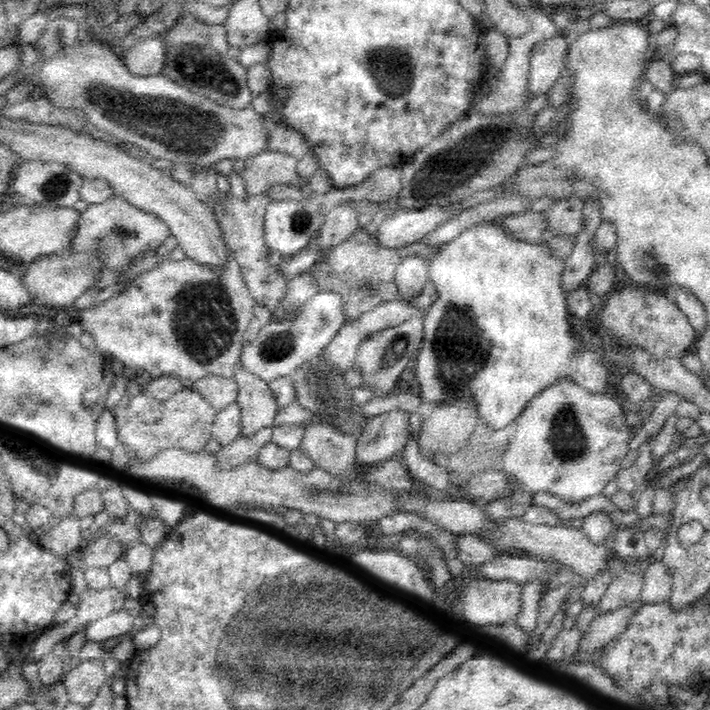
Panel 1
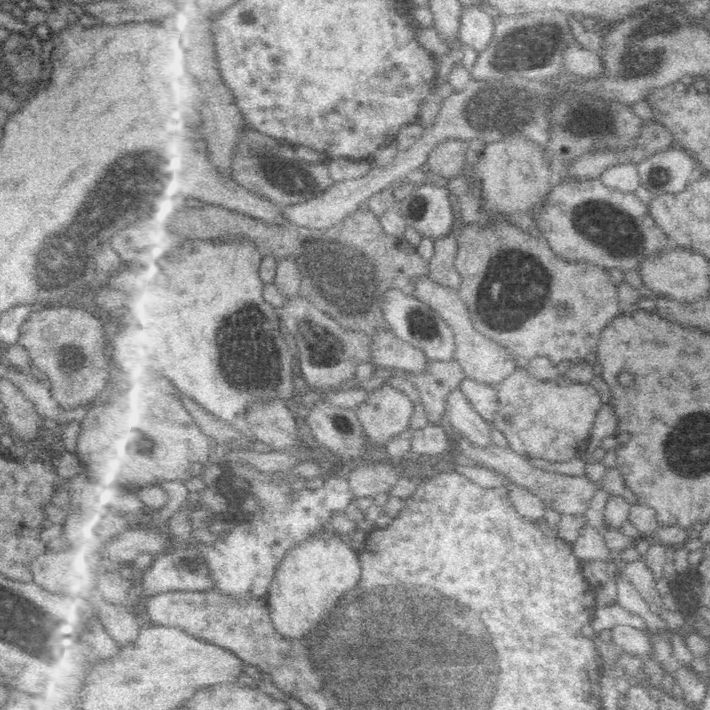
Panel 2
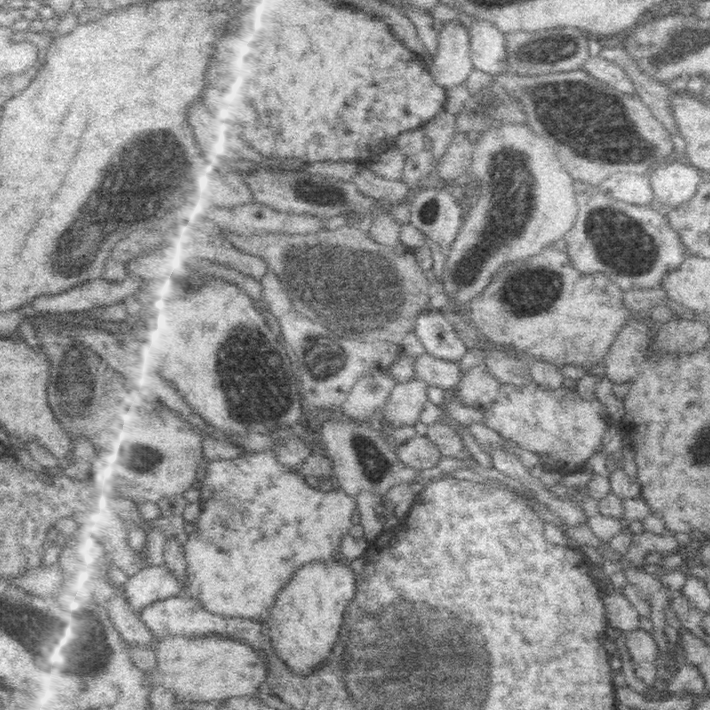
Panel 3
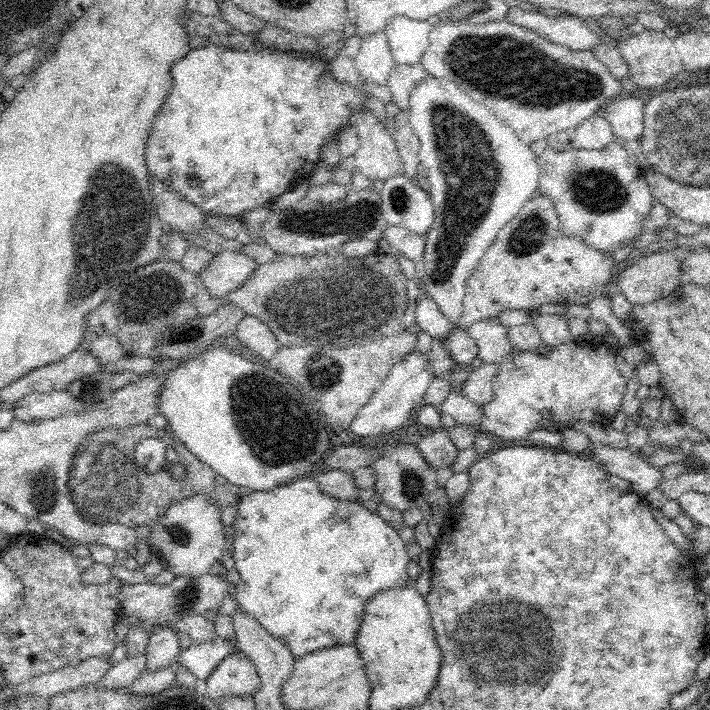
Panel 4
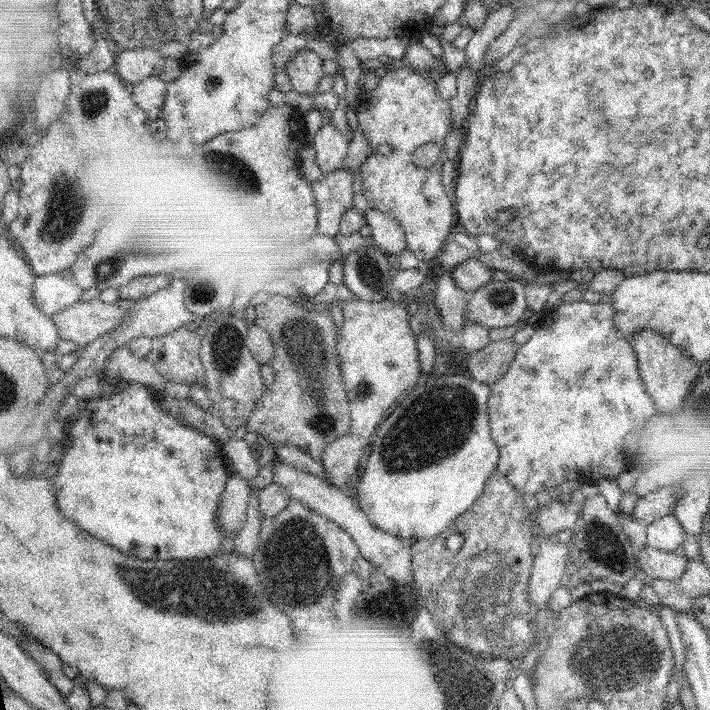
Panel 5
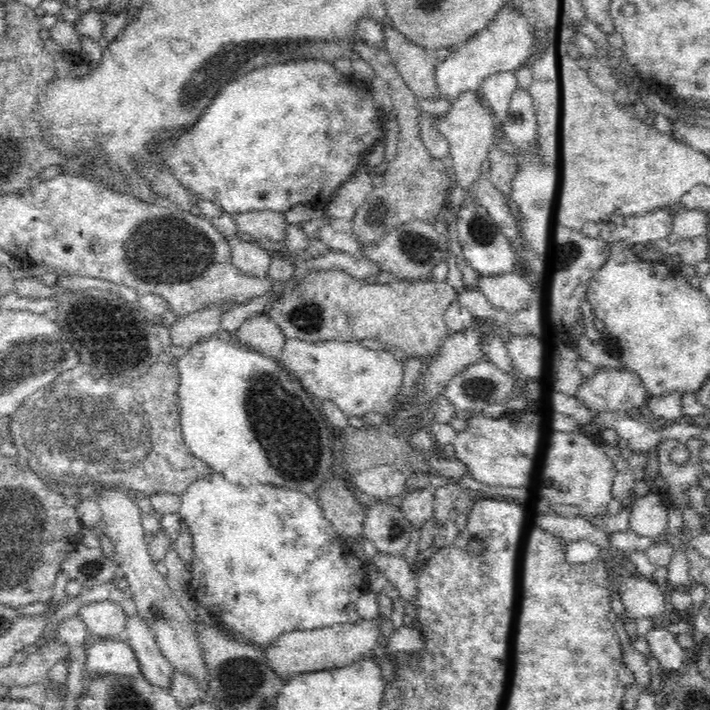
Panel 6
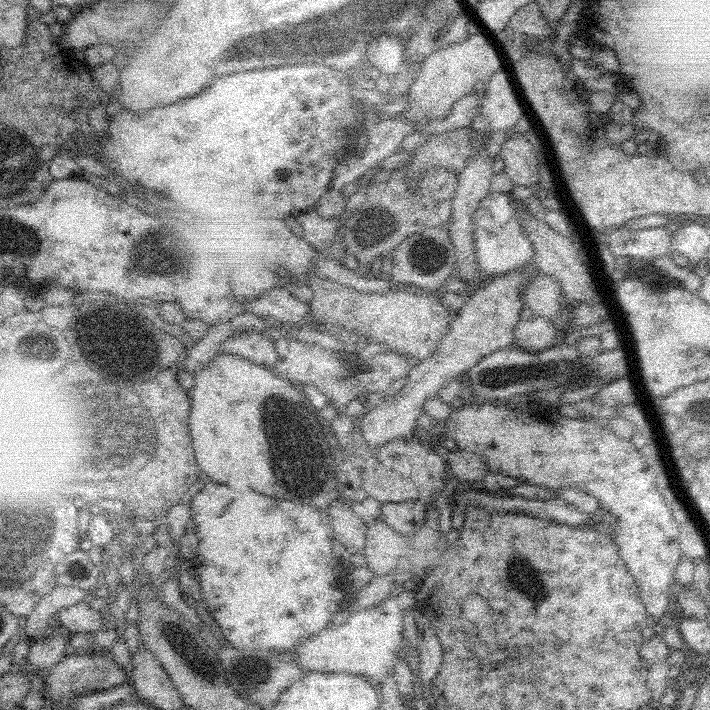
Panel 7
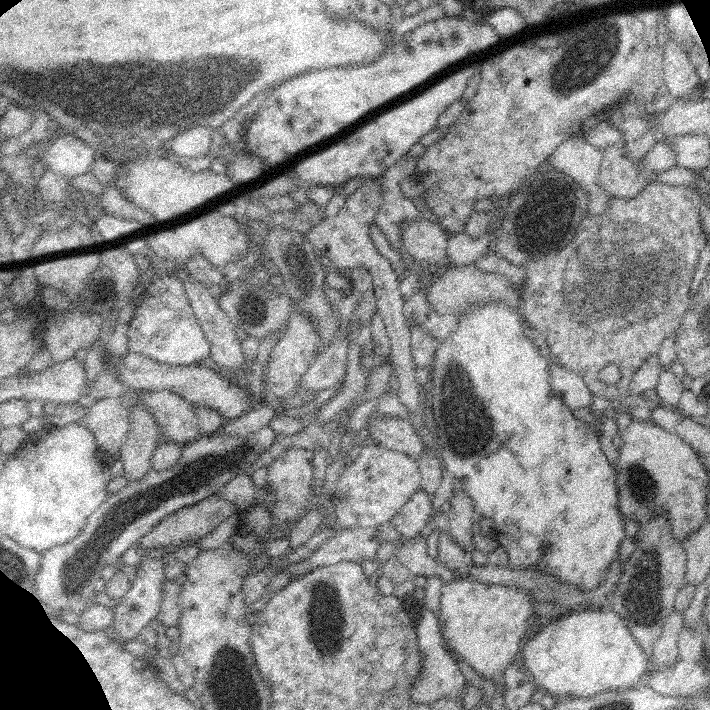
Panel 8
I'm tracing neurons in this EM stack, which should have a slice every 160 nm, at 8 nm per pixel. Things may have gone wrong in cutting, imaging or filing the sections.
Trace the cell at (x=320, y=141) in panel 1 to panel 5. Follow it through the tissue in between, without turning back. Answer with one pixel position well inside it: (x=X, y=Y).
(x=135, y=475)

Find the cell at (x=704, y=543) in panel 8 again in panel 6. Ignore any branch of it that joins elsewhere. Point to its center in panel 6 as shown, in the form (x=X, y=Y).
(x=156, y=670)

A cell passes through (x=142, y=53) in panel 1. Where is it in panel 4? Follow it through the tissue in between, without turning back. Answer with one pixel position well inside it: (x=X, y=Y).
(x=563, y=30)

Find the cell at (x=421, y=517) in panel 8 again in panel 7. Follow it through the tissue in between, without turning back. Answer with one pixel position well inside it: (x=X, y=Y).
(x=408, y=517)

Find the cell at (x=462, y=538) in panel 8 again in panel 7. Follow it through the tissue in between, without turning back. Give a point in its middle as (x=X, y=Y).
(x=349, y=531)

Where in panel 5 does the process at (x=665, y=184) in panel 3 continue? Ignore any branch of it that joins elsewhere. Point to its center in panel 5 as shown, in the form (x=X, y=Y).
(x=133, y=64)

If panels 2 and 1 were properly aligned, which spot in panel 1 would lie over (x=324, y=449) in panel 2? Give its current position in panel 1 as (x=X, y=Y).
(x=378, y=478)

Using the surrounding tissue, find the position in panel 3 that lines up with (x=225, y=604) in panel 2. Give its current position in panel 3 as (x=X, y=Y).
(x=225, y=606)

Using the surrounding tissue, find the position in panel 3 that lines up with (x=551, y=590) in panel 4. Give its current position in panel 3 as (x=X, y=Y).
(x=480, y=628)

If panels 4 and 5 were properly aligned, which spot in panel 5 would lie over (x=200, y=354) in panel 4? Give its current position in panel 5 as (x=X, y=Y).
(x=349, y=510)

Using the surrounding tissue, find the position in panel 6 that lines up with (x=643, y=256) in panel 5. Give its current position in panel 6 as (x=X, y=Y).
(x=397, y=661)

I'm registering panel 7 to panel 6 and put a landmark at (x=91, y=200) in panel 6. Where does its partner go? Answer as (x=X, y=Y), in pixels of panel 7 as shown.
(x=92, y=198)

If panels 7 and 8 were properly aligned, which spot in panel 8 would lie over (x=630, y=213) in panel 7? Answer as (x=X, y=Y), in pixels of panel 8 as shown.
(x=18, y=366)

